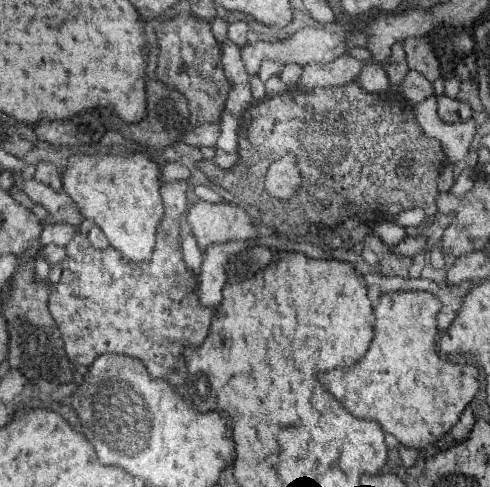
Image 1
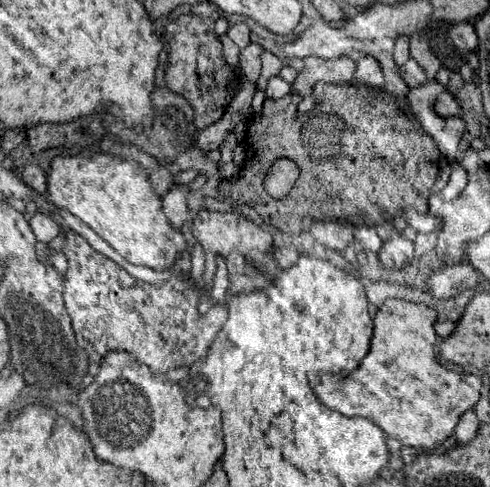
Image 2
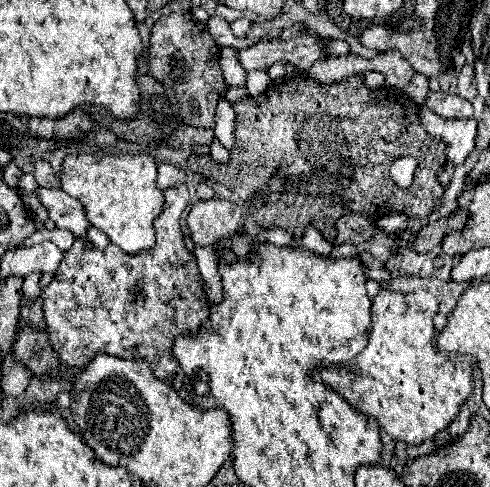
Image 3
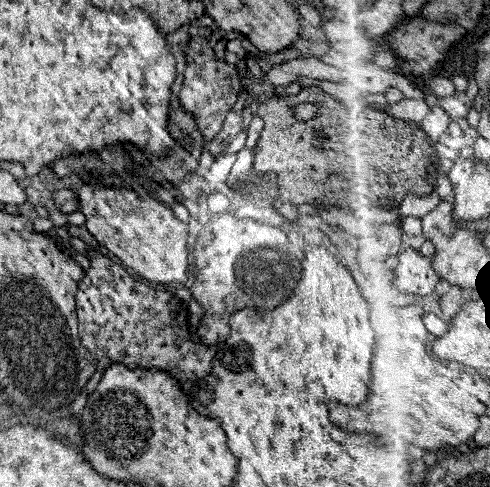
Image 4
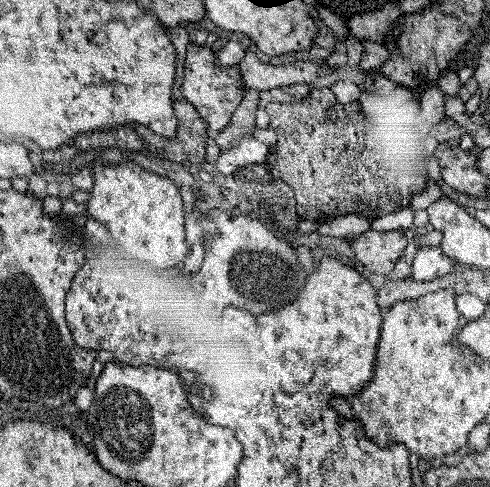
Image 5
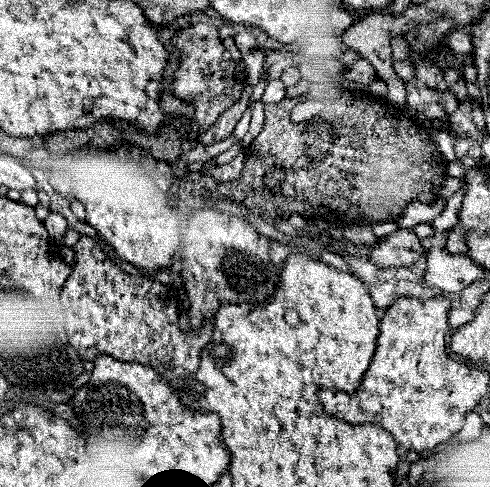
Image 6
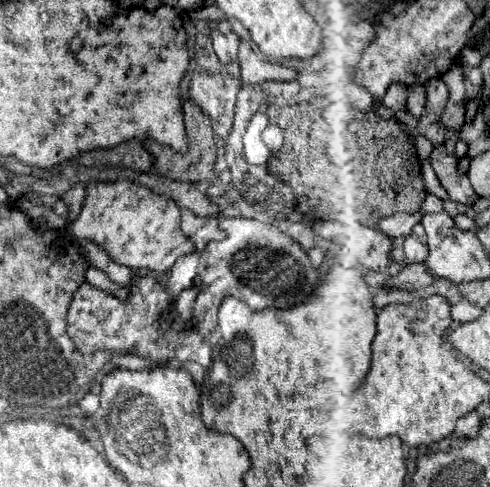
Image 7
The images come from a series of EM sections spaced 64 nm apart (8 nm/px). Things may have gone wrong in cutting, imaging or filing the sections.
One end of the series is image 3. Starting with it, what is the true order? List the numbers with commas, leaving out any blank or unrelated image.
3, 1, 2, 6, 4, 5, 7

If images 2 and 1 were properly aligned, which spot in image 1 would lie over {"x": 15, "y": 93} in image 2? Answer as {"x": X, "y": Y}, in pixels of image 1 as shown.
{"x": 18, "y": 96}

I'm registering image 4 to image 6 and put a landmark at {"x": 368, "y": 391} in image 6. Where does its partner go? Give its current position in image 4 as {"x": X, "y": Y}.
{"x": 374, "y": 402}

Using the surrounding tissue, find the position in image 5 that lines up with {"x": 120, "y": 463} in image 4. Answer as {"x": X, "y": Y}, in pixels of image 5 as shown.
{"x": 123, "y": 461}

